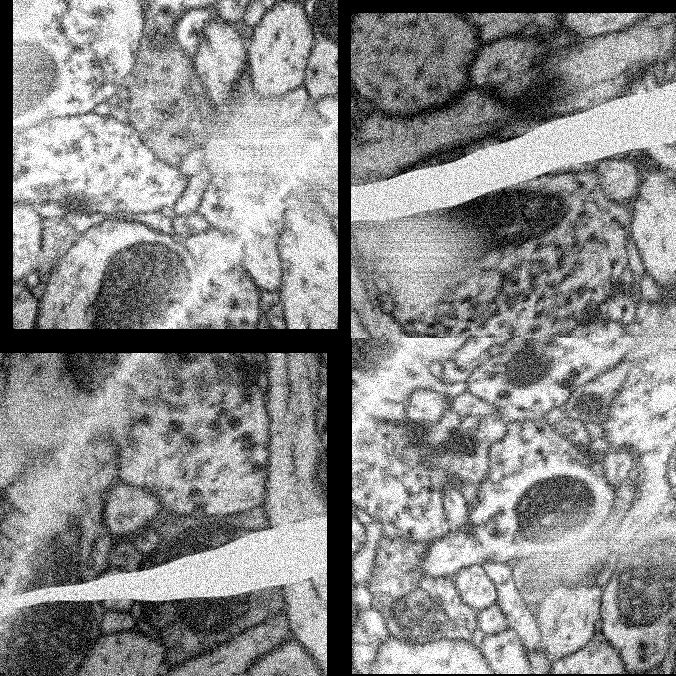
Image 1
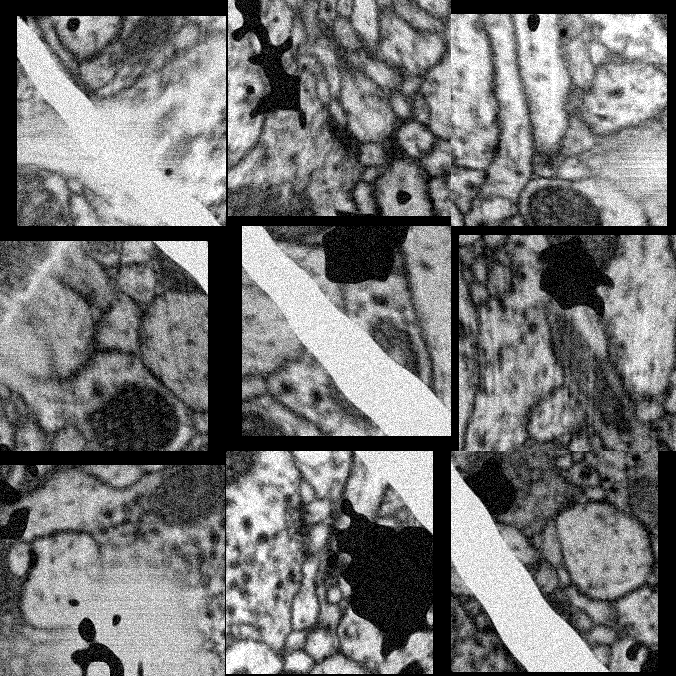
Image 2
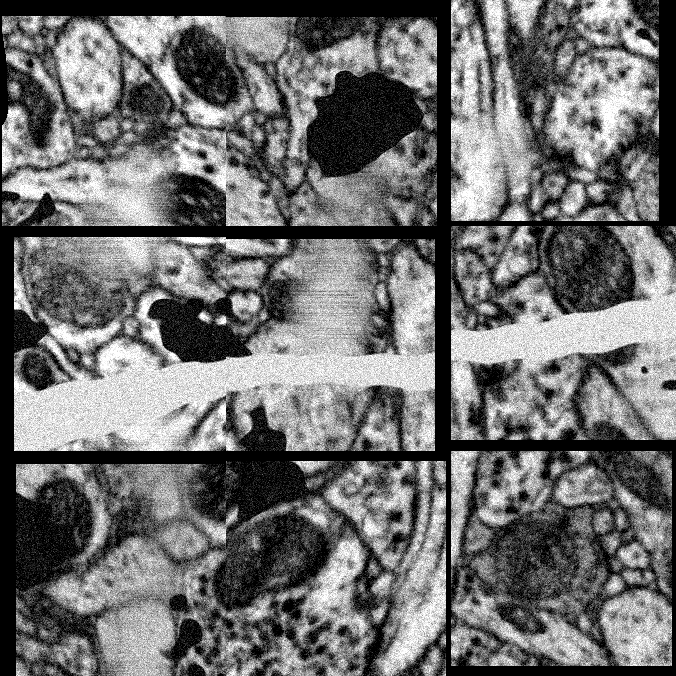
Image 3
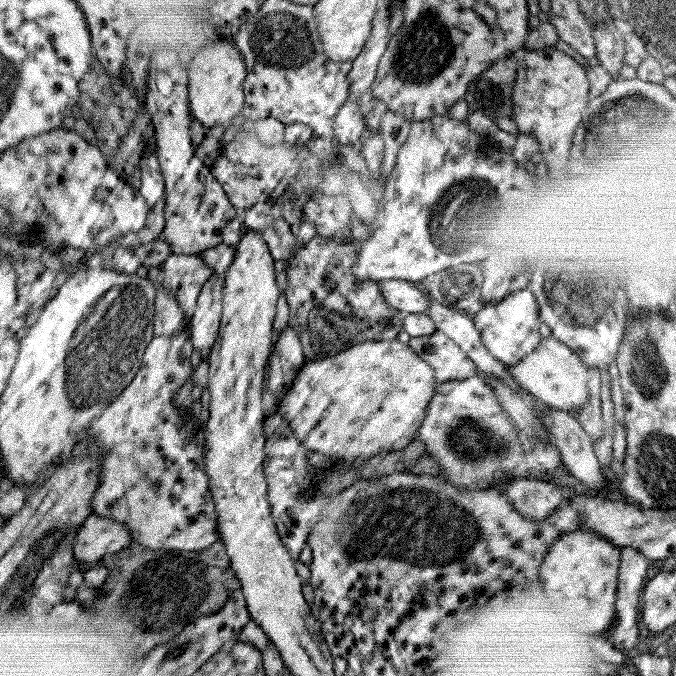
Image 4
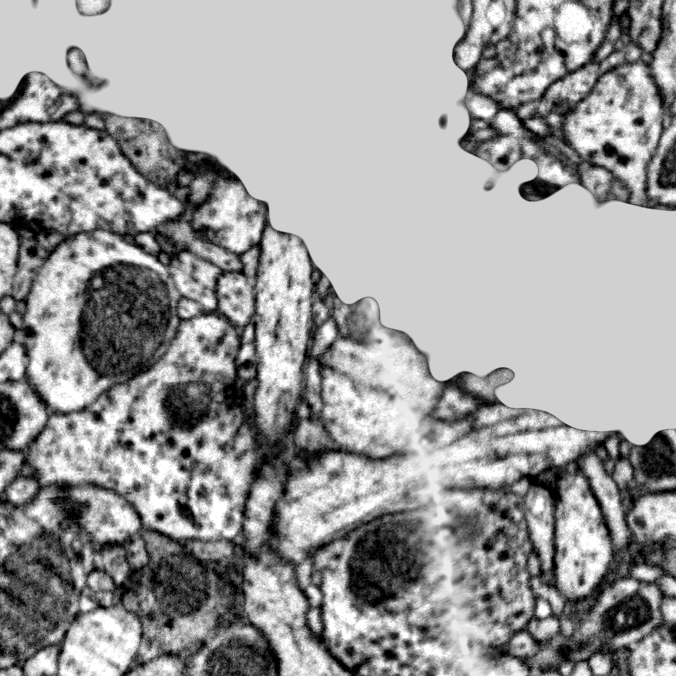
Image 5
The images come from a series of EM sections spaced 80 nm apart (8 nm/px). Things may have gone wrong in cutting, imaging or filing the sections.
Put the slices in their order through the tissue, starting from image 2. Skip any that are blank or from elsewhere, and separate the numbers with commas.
2, 3, 4, 1, 5

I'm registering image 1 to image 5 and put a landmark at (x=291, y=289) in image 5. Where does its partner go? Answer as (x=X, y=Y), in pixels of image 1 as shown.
(x=321, y=258)

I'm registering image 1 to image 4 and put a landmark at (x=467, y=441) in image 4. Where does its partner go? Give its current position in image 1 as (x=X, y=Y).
(x=526, y=95)

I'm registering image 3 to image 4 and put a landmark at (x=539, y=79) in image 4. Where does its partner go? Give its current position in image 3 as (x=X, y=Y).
(x=101, y=65)

